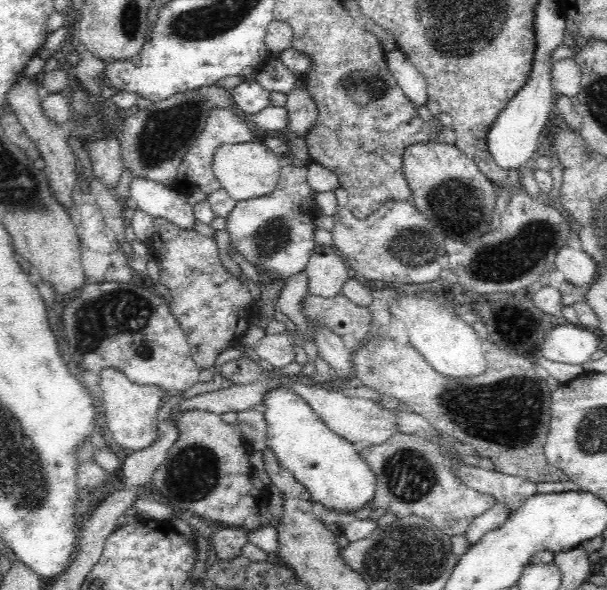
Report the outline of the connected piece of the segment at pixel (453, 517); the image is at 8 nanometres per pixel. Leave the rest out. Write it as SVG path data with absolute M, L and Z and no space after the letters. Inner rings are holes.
M399 433L391 437L391 441L366 446L358 454L375 474L375 493L363 505L368 505L371 511L384 509L385 513L392 513L399 519L419 516L451 538L465 534L476 517L496 504L493 496L465 486L455 476L449 468L449 458L443 456L435 442Z

